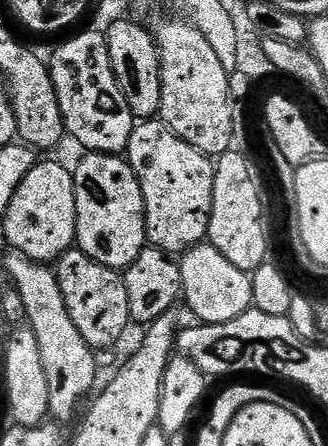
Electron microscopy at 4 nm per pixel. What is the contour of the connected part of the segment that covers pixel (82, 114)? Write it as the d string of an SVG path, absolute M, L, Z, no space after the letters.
M102 30L83 31L65 40L52 53L49 66L66 134L70 138L72 135L81 146L87 147L83 149L91 153L119 155L126 152L137 120L117 85L106 34Z

